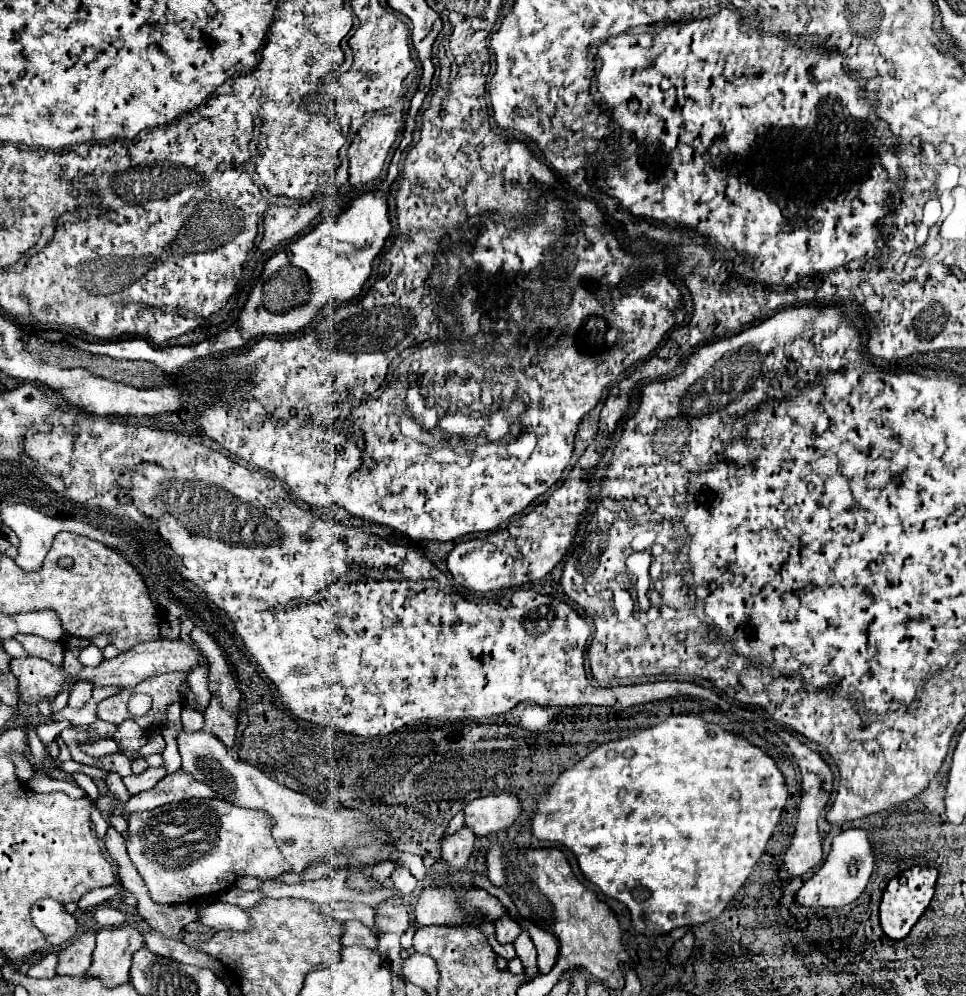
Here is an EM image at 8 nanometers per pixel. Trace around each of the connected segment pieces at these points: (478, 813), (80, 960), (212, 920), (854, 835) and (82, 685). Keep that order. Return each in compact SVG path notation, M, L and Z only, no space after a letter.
M490 794L464 806L464 824L476 836L490 836L506 830L520 816L520 802L514 794Z
M82 932L66 950L58 954L56 974L60 976L84 976L92 964L94 952L94 932Z
M216 902L216 904L208 904L204 908L198 910L198 922L212 928L212 930L250 930L250 918L246 914L246 910L240 910L238 906L232 904L224 904L224 902Z
M850 828L834 836L832 848L820 866L820 870L804 882L804 886L796 894L796 902L802 906L824 906L824 908L842 908L846 904L852 904L866 888L870 874L874 868L874 856L870 848L868 834L862 828Z
M78 682L70 690L68 706L70 708L82 708L90 698L92 698L92 684L90 682Z

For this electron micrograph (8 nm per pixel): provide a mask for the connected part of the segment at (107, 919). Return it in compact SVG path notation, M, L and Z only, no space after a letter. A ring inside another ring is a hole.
M100 908L94 914L94 918L102 928L116 928L116 926L122 926L122 922L124 922L124 914L114 908Z

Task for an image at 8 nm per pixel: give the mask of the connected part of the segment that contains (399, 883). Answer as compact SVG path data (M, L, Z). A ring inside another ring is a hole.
M396 868L394 874L390 876L390 882L392 882L392 888L394 888L400 896L406 896L406 894L414 892L418 880L410 874L408 868Z

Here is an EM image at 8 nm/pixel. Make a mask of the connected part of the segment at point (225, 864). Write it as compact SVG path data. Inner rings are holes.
M190 798L188 802L172 802L150 812L130 814L126 846L128 856L142 876L150 898L158 904L180 904L192 902L194 898L218 894L234 886L234 882L242 876L268 880L290 872L288 862L284 862L272 838L270 826L272 822L268 822L268 816L256 810L238 808L218 798Z

